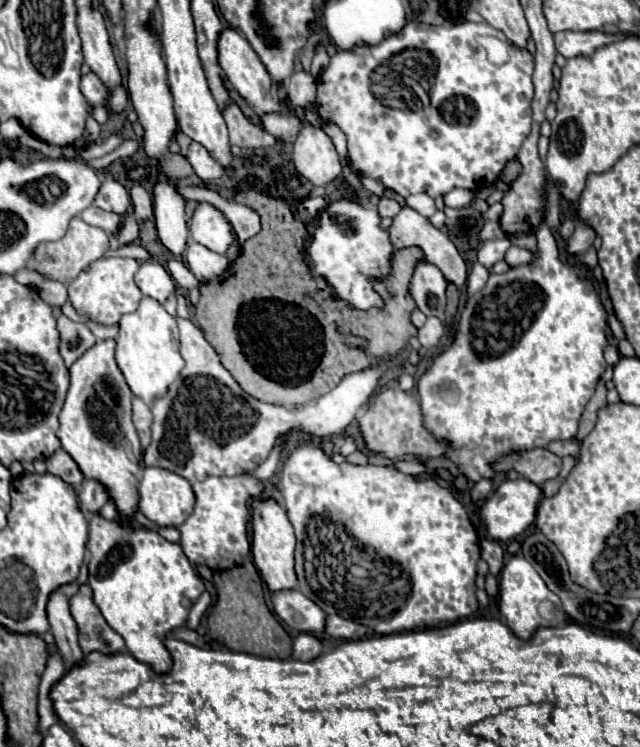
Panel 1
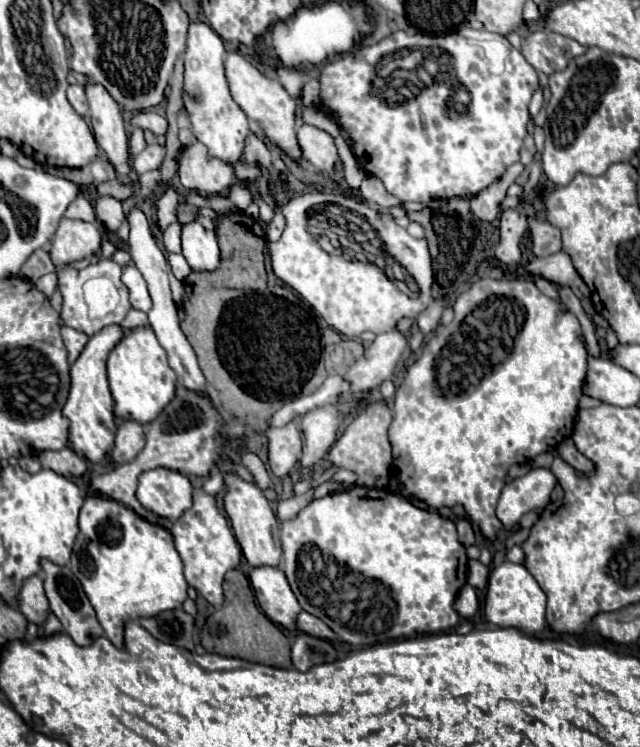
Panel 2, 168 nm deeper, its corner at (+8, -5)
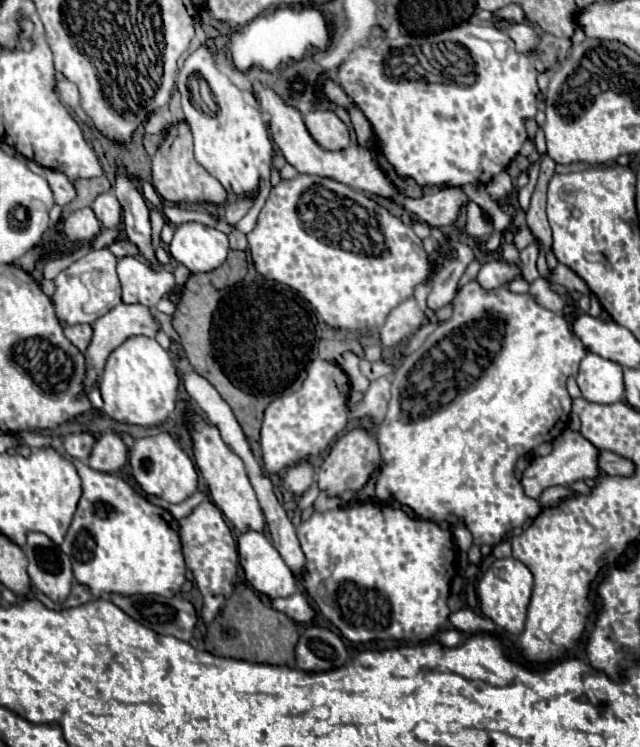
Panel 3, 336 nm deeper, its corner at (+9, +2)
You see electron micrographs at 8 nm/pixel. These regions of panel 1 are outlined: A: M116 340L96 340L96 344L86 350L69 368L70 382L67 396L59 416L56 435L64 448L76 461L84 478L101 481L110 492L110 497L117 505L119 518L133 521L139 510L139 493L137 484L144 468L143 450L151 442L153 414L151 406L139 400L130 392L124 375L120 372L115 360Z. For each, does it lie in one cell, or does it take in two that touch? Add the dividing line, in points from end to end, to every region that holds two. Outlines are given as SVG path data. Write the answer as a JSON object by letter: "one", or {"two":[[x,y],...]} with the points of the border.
{"A":{"two":[[134,396],[131,401],[131,422],[136,431],[139,444],[143,449]]}}

